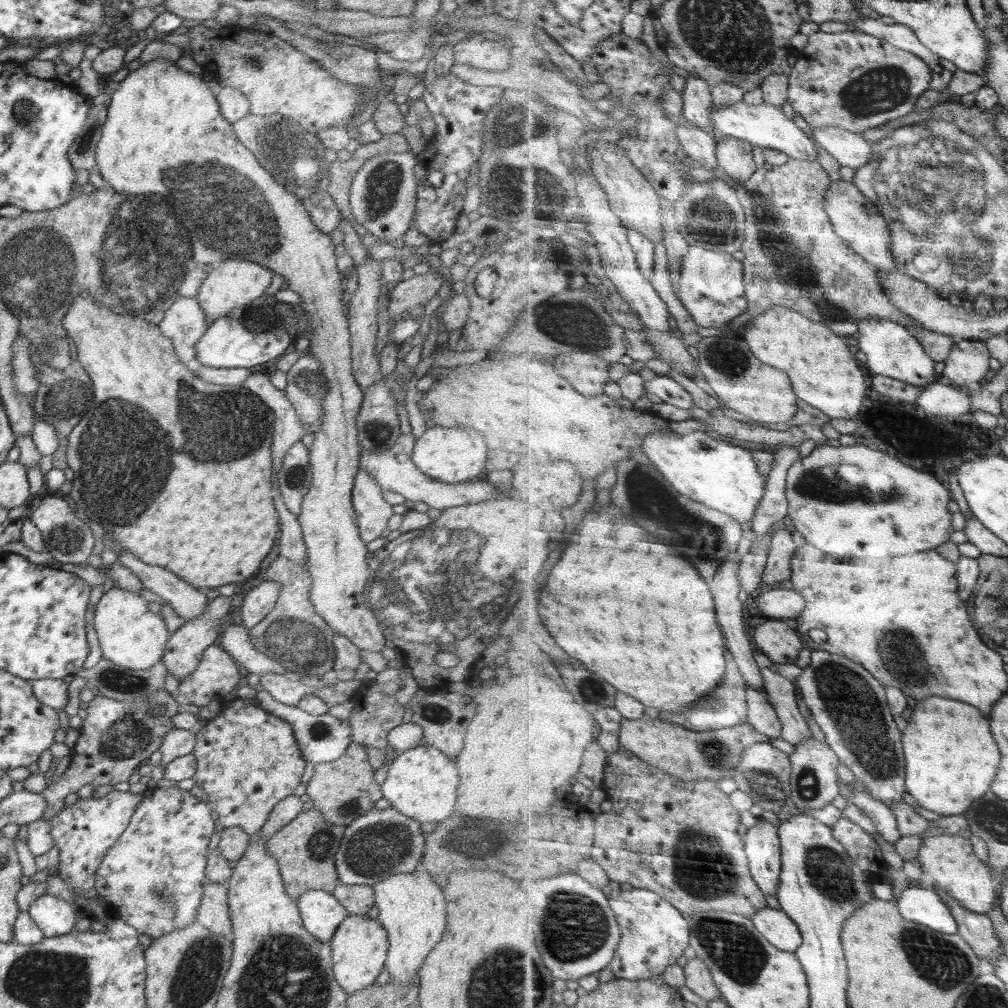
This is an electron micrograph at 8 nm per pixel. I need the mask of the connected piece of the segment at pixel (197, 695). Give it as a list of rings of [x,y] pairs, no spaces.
[[[208,646],[195,672],[180,682],[175,696],[180,706],[186,709],[194,704],[200,708],[238,688],[242,674],[232,660],[222,648]]]

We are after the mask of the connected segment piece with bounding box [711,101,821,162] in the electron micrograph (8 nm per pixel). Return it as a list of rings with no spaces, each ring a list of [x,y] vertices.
[[[740,101],[733,105],[714,105],[711,112],[716,129],[725,137],[746,140],[762,149],[778,149],[780,152],[790,154],[796,160],[808,160],[808,162],[821,161],[820,150],[816,147],[816,140],[811,132],[801,123],[796,124],[793,118],[786,116],[782,107],[766,102],[755,105]]]

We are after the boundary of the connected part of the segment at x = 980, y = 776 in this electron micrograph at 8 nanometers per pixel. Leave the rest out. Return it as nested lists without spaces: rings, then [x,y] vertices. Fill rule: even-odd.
[[[934,696],[930,700],[920,702],[904,734],[904,744],[906,744],[906,758],[908,758],[909,793],[918,800],[922,807],[942,814],[965,815],[978,799],[989,794],[994,780],[1001,771],[1002,750],[994,738],[990,720],[984,716],[980,708],[960,702],[960,700]]]

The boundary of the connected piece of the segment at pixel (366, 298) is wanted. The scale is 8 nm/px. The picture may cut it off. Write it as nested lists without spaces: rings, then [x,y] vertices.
[[[368,255],[366,263],[363,266],[355,268],[354,276],[358,280],[358,289],[352,295],[347,307],[347,319],[349,320],[349,331],[351,334],[351,371],[355,381],[365,390],[383,378],[379,367],[379,357],[377,357],[376,334],[378,334],[378,325],[376,315],[378,314],[380,296],[380,286],[384,285],[382,279],[382,264]]]

